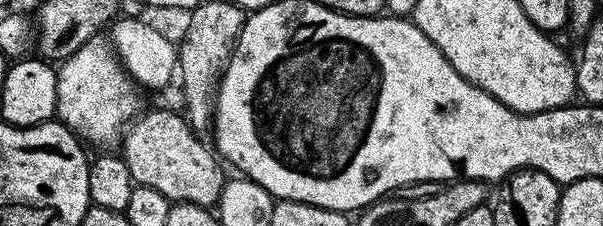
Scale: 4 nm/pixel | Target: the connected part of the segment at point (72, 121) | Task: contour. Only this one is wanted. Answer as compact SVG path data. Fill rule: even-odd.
M100 42L83 45L60 64L57 72L56 118L82 140L113 143L116 139L118 142L127 124L142 110L142 92L138 84L129 78L128 71L122 67L112 46L108 42Z

